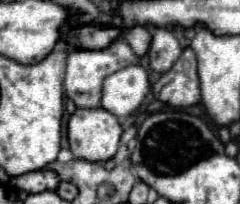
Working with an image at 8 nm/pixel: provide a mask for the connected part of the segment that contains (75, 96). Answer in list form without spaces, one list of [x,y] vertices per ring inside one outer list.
[[[118,37],[116,41],[112,41],[106,49],[72,49],[68,55],[68,67],[66,67],[66,77],[64,77],[64,93],[66,97],[70,97],[76,107],[100,107],[100,99],[102,99],[102,83],[108,75],[128,67],[128,65],[136,65],[140,63],[140,57],[132,51],[132,47],[126,43],[124,37]]]

